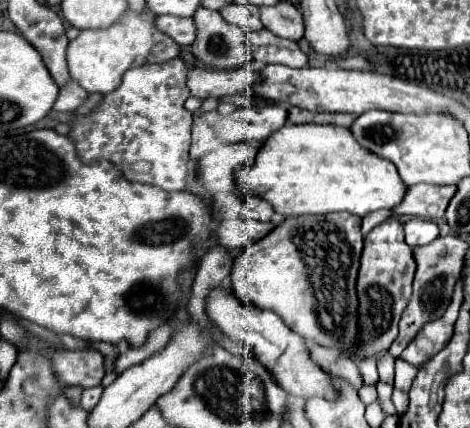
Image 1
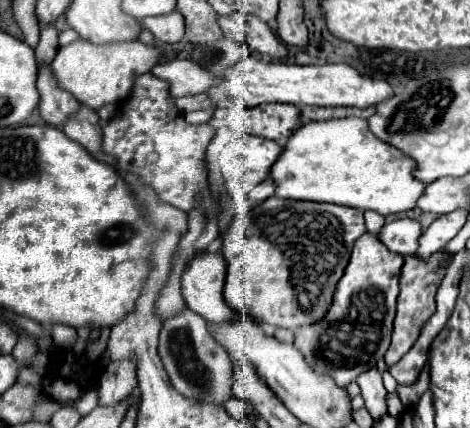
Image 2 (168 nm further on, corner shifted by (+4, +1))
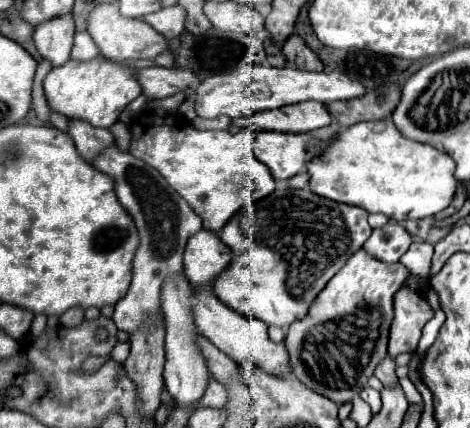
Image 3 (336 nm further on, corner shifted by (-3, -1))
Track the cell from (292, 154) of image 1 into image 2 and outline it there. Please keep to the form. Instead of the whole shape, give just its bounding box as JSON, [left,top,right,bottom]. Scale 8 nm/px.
[271,118,425,216]

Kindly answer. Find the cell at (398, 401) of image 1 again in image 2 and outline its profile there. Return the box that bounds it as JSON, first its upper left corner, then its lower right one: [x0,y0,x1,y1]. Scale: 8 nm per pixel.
[382,256,445,393]

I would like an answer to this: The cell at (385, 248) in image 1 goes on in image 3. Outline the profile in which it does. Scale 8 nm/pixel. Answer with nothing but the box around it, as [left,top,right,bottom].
[284,248,410,406]

